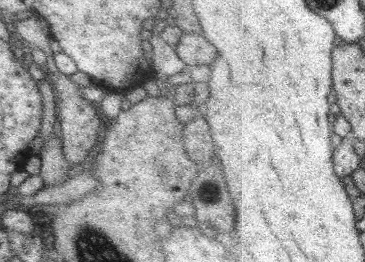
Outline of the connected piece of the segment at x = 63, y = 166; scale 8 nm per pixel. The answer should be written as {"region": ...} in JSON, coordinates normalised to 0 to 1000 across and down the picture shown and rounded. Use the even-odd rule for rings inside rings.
{"region":[[[140,508],[104,599],[110,603],[107,668],[123,718],[145,714],[184,683],[192,622],[173,603],[167,527],[162,519]]]}

